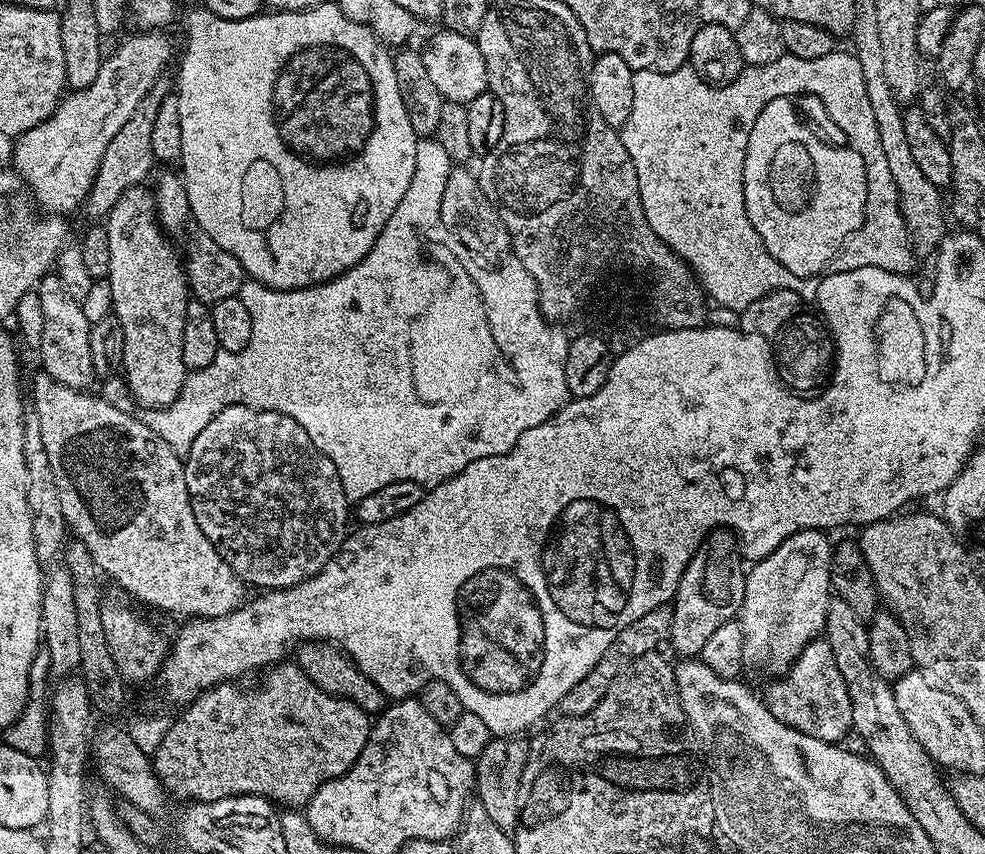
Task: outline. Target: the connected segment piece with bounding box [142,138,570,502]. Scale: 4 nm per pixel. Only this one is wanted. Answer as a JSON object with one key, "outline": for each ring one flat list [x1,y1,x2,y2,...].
{"outline":[[435,138,417,139,416,149,414,150,414,178,410,178,410,187,407,188,405,196,402,197,402,202,398,202,398,210,394,210,394,214,390,214,390,222,386,222,386,226,382,226,382,234,378,234,378,242,374,242,370,254,366,254,366,258,362,258,362,262,358,262,350,270,338,274,334,279,327,280,321,284,315,284,309,288,282,290,281,292,273,288,267,288,265,284,260,284,257,280,251,278,245,279,239,297,240,301,245,304,246,310,250,310,250,322,254,322,254,334,250,334,250,342,240,352,220,352,214,358,214,362,210,362,210,366,202,366,201,368,189,371,187,375,185,375,184,385,178,394,178,398,174,398,174,402,169,404,166,408,154,408,145,411,142,416,144,424,153,428,170,446,170,450,174,450,176,456,184,458,187,457,190,446,194,446,194,438,198,438,198,434,202,434,202,430,206,430,208,423,213,420,223,408,229,408,235,404,244,404,247,408,257,408,263,412,281,412,290,418,294,418,294,422,298,422,298,426,302,426,302,430,306,430,306,434,310,434,310,438,316,444,316,449,322,454,326,454,326,458,330,458,330,462,334,462,334,470,338,470,338,478,342,478,342,490,346,494,346,498,350,502,355,502,366,498,368,494,374,494,374,490,382,490,382,486,390,486,394,482,414,482,425,490,438,486,442,482,454,478,454,474,466,470,466,466,470,462,478,462,478,458,508,455,508,453,512,451,512,447,518,442,518,438,522,438,522,434,526,434,526,430,530,430,534,426,542,426,542,422,552,419,557,410,564,407,570,399,566,386,566,373,563,369,566,366,567,348,570,336,560,329,563,327,553,326,549,321,544,319,544,315,540,313,540,307,536,301,536,283,534,282,534,278,530,278,530,274,526,274,524,267,514,258,505,259,503,263,497,267,501,267,497,272,491,272,491,270,488,269,491,267,485,266,475,259,465,258,459,251,456,251,457,253,451,252,451,250,444,245,446,233,442,226,442,218,440,217,440,211,442,210,442,190,446,190,446,178,450,178,453,167,454,161,446,154,446,150,442,150,442,146]]}

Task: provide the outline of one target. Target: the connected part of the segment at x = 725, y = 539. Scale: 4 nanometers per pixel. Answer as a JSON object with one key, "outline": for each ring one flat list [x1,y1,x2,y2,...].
{"outline":[[713,530,704,537,698,549,690,558,682,578,678,582,678,590,671,601,672,610,672,635,670,645,680,658,699,657,702,646,726,622,737,619,740,604,744,600,744,577,746,575,746,564,742,559,742,553,738,547,738,541,731,531]]}

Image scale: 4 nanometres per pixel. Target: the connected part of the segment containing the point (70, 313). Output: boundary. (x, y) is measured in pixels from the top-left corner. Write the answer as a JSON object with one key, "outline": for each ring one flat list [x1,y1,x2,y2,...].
{"outline":[[49,274,41,278,38,285,42,302,42,342,38,349,39,367,54,382,77,390,91,389,92,380,97,379,94,362,90,358,90,330,92,325,86,320,81,301,68,292,59,275]]}

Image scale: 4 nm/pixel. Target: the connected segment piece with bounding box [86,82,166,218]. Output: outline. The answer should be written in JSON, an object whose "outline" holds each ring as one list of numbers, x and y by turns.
{"outline":[[157,82,149,90,148,96,142,98,142,102,138,106,138,110,134,110,130,122,126,122,126,126,122,126,122,130,118,130,118,134,114,134,110,146,106,146,106,154,102,154,98,174,94,178,92,188,88,191,86,201,86,209,88,208,89,214,96,216,92,218,107,217,114,202,118,202,118,198,122,198,122,194,126,194,126,190,143,185,144,179,148,175,150,175,149,177,153,175,152,164,157,163,157,158,152,153,150,134,154,130,154,114,158,114,158,106,163,102,165,95,166,89,163,88,163,83]]}

